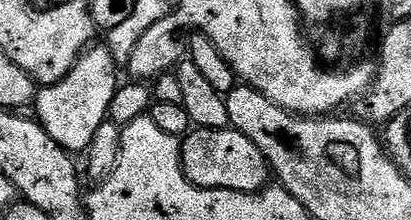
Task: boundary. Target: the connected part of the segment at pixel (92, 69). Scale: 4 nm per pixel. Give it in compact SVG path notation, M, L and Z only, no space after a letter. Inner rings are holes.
M98 45L85 49L66 78L41 87L34 101L37 121L60 146L73 154L87 151L95 131L109 117L110 102L120 85L118 60L112 56L107 45Z

